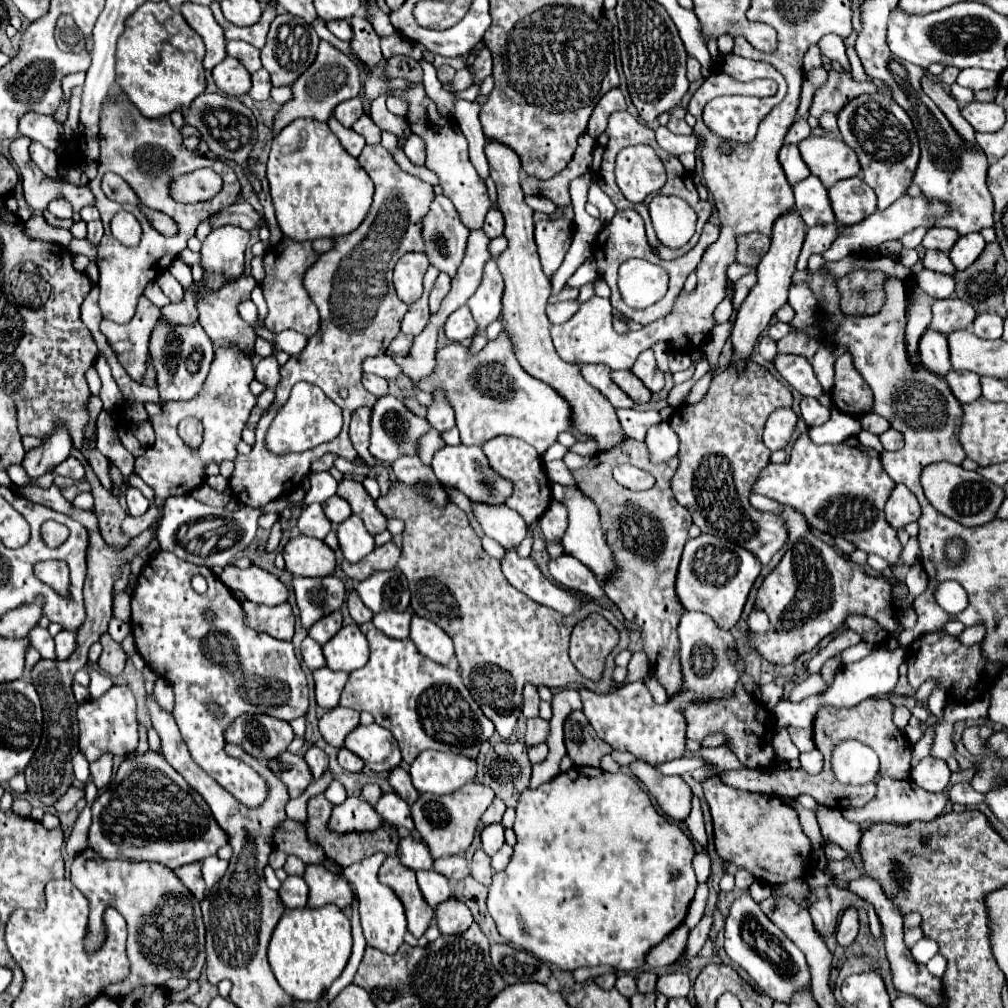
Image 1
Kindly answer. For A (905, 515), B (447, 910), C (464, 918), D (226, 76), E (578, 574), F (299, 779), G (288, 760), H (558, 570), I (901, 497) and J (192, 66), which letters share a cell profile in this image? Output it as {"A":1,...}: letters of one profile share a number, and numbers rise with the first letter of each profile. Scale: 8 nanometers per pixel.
{"A":1,"B":2,"C":2,"D":3,"E":4,"F":5,"G":5,"H":4,"I":1,"J":6}

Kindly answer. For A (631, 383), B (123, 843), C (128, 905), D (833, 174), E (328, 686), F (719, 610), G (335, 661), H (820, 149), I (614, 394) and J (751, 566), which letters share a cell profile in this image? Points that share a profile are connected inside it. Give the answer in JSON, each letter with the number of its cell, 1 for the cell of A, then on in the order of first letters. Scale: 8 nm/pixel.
{"A":1,"B":2,"C":3,"D":4,"E":5,"F":6,"G":7,"H":4,"I":8,"J":6}

